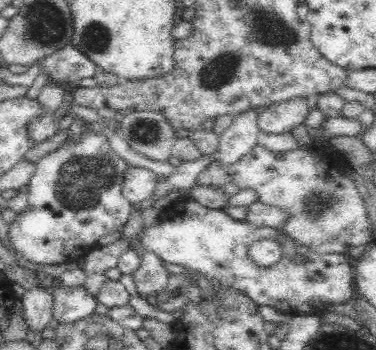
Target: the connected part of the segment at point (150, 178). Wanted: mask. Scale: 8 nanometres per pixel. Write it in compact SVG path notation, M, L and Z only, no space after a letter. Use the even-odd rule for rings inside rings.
M131 166L124 177L122 193L133 204L147 203L158 187L158 177L150 170Z

